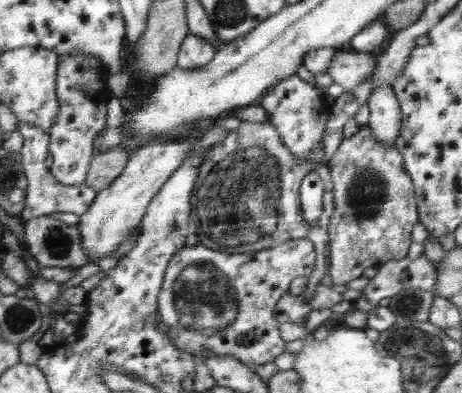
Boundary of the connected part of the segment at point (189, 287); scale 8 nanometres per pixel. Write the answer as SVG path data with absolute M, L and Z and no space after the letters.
M290 240L251 256L217 252L201 243L185 246L174 254L171 268L166 269L167 280L163 282L163 292L158 295L158 313L164 324L170 328L170 334L167 336L175 343L175 347L183 349L197 360L200 358L200 361L209 353L233 356L247 363L251 371L255 371L259 364L273 361L285 350L285 342L279 336L279 321L276 317L278 301L295 278L308 278L314 271L318 254L313 248L313 241Z

